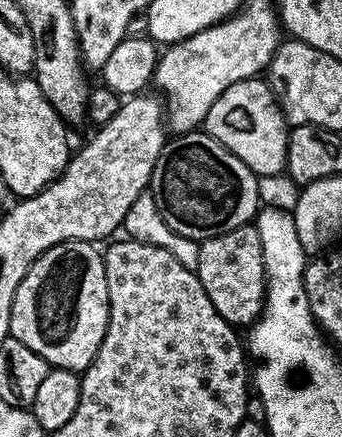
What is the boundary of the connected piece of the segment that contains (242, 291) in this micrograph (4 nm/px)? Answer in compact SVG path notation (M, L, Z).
M256 225L240 226L231 232L204 239L199 245L199 260L195 271L211 304L234 328L252 327L265 308L265 265L263 248Z

